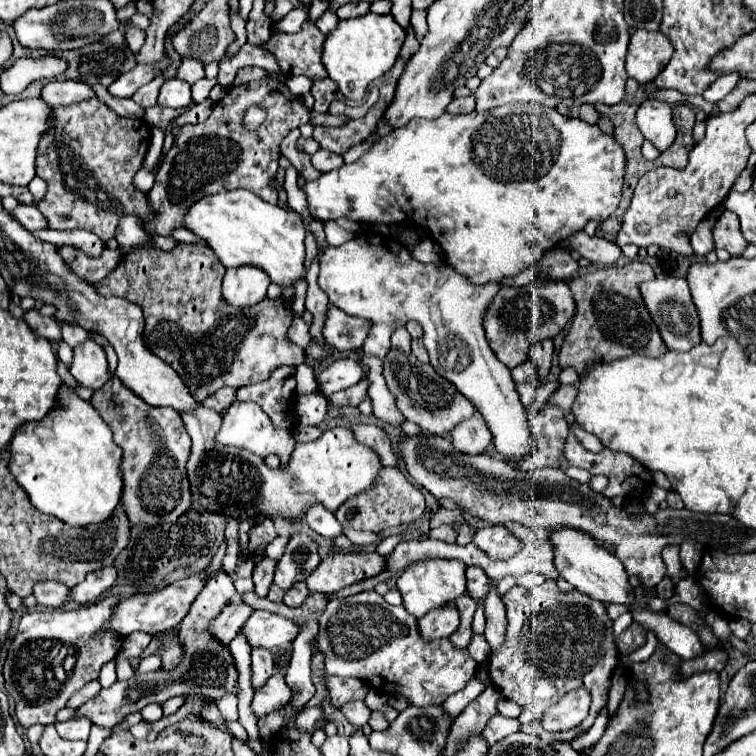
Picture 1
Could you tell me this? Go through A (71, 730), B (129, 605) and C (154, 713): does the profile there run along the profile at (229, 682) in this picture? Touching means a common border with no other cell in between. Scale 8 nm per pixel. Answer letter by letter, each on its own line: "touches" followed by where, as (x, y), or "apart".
A: touches (84, 717)
B: touches (192, 601)
C: touches (150, 703)

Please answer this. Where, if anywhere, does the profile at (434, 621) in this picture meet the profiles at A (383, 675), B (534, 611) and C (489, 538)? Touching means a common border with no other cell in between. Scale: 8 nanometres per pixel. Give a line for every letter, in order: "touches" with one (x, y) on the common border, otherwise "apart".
A: touches (426, 639)
B: apart
C: apart

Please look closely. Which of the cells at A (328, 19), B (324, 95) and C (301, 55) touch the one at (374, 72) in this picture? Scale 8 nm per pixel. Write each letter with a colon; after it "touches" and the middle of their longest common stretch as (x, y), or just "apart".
A: touches (333, 28)
B: touches (337, 85)
C: touches (322, 59)

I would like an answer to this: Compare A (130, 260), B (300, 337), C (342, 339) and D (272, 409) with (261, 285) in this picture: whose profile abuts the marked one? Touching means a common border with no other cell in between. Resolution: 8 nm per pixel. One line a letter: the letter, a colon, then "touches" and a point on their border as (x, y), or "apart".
A: touches (232, 305)
B: apart
C: apart
D: apart

